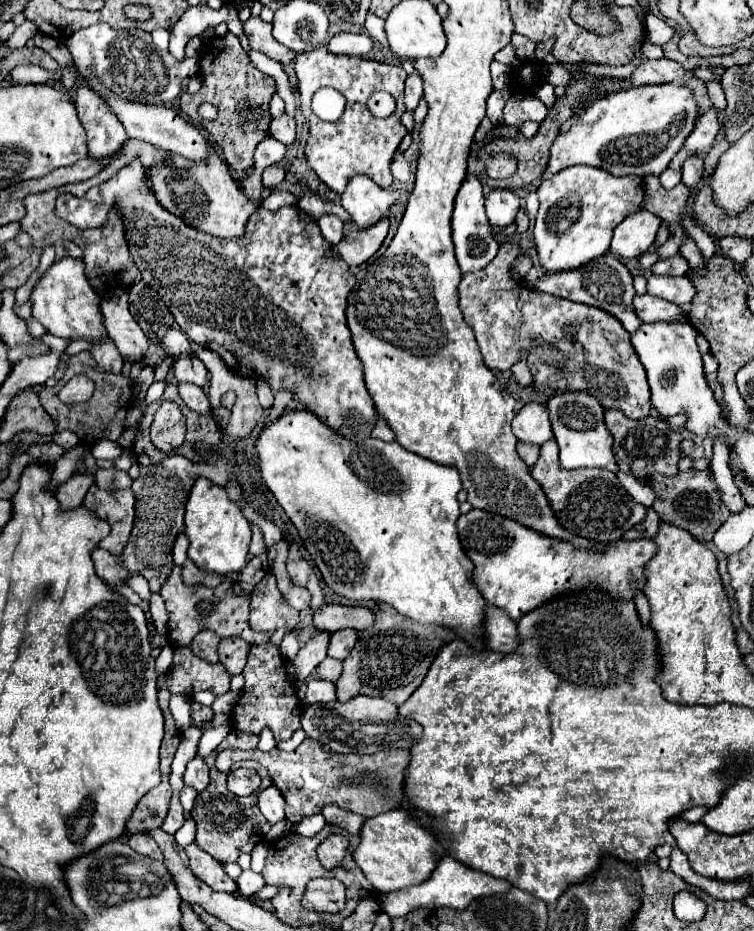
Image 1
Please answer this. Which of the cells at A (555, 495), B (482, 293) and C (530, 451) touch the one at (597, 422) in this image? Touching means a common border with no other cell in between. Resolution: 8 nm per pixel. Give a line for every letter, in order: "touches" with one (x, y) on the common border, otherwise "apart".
A: touches (580, 467)
B: touches (580, 392)
C: apart

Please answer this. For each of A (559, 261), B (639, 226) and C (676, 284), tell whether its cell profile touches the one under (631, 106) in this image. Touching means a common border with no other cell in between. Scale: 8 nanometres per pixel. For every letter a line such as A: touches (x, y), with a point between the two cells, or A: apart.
A: touches (597, 167)
B: apart
C: apart

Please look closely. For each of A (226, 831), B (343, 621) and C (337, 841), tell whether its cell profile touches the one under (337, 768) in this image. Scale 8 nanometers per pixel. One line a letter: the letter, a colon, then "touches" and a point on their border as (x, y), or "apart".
A: touches (226, 749)
B: apart
C: apart

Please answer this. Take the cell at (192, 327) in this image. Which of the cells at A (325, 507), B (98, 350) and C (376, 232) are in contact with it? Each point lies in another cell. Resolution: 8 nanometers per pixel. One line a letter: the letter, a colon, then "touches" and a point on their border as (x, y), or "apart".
A: touches (331, 426)
B: apart
C: touches (345, 262)

